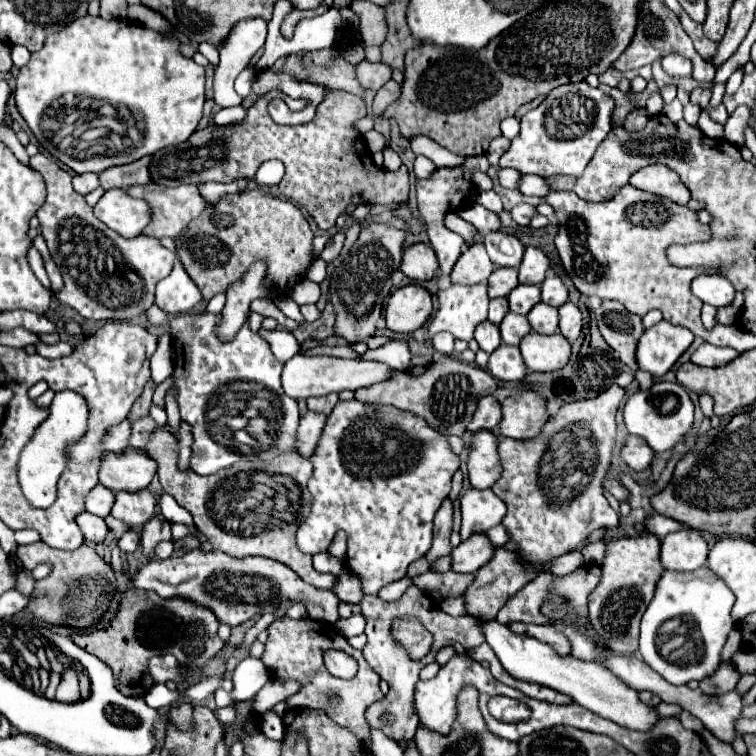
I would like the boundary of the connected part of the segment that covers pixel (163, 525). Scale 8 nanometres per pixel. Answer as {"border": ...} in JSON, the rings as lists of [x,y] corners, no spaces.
{"border":[[[154,517],[144,525],[144,529],[142,529],[142,555],[146,557],[146,561],[154,559],[156,545],[166,539],[172,539],[168,521],[160,521],[158,517]]]}

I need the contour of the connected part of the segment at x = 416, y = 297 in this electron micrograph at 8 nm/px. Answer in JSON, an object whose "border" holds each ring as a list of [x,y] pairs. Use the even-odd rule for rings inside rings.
{"border":[[[412,283],[392,293],[384,311],[384,319],[390,331],[412,333],[428,321],[430,313],[432,313],[432,295],[422,285]]]}

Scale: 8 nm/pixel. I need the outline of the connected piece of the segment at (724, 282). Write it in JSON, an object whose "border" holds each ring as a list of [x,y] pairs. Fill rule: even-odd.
{"border":[[[698,275],[690,289],[698,299],[714,307],[724,307],[734,299],[732,283],[720,275]]]}

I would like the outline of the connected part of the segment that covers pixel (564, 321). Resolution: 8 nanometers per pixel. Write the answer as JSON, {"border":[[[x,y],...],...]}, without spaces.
{"border":[[[568,301],[558,311],[560,311],[560,333],[570,343],[576,341],[578,335],[580,335],[580,329],[582,329],[582,313],[580,313],[580,309],[572,301]]]}

